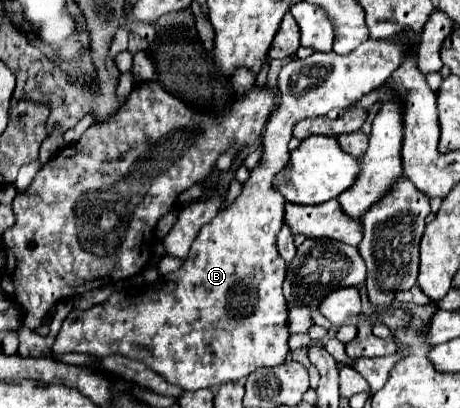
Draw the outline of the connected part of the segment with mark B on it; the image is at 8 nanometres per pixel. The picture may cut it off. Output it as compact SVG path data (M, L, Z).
M413 31L403 33L405 35L397 35L393 39L367 39L349 55L337 55L333 51L313 53L307 59L297 59L283 65L279 73L279 89L283 99L267 121L267 129L263 135L263 157L259 165L251 171L251 179L243 185L241 195L225 211L219 211L217 217L199 231L179 271L161 277L145 289L139 289L139 293L119 297L119 291L115 291L105 303L93 305L85 311L71 311L55 337L53 355L57 357L65 353L89 353L93 357L131 357L147 365L151 371L159 373L165 381L183 387L185 391L197 391L229 381L239 381L259 367L275 367L285 363L289 353L285 297L281 295L281 283L285 279L285 261L275 245L275 237L283 225L285 199L271 187L271 181L289 161L287 145L291 139L291 129L299 119L321 117L327 115L331 109L351 107L371 89L383 85L391 77L391 73L401 67L407 53L411 53L413 47L419 45L419 37Z

